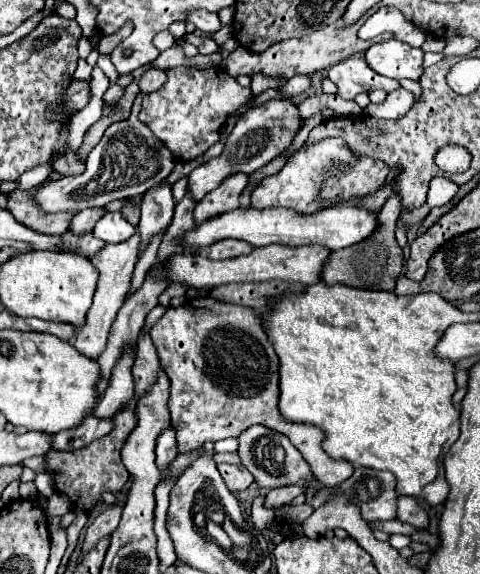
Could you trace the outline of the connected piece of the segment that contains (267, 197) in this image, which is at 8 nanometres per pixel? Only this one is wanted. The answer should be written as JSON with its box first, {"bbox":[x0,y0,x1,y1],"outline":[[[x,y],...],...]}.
{"bbox":[251,138,389,212],"outline":[[[339,138],[321,140],[309,148],[295,152],[281,172],[263,180],[251,194],[253,208],[283,206],[295,212],[319,212],[335,202],[343,202],[351,196],[363,196],[385,184],[389,166],[371,160],[369,156],[355,156],[347,144]]]}

